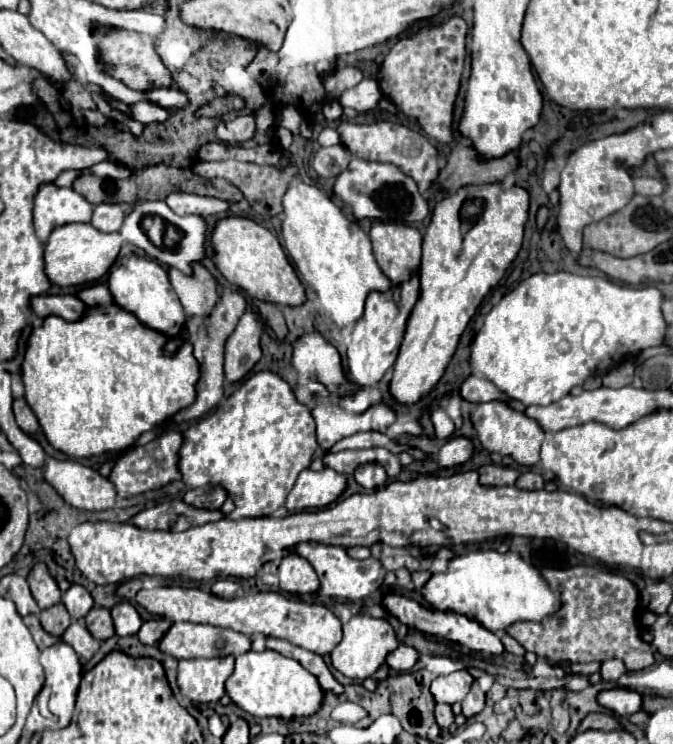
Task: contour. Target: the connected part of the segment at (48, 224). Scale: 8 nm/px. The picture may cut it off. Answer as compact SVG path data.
M52 181L42 183L34 197L34 227L44 243L50 231L66 223L90 223L92 205L72 187L58 187Z

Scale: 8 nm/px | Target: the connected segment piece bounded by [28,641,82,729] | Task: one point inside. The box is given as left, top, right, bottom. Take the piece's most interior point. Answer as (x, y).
(63, 671)

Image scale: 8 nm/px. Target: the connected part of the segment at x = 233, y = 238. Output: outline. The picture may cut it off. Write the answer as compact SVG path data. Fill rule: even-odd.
M232 215L216 219L212 231L212 261L228 283L240 287L254 299L276 305L302 305L306 301L304 287L288 263L278 237L252 219Z

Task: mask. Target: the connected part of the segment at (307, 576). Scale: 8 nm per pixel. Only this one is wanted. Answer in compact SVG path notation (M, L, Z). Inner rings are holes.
M288 555L288 559L282 559L278 577L280 589L286 593L302 595L302 593L316 593L320 589L320 579L314 567L300 555Z

